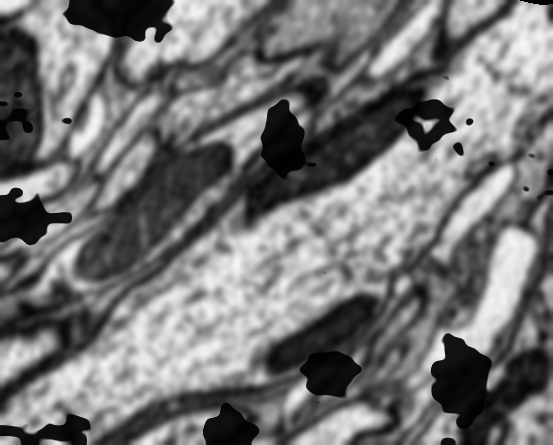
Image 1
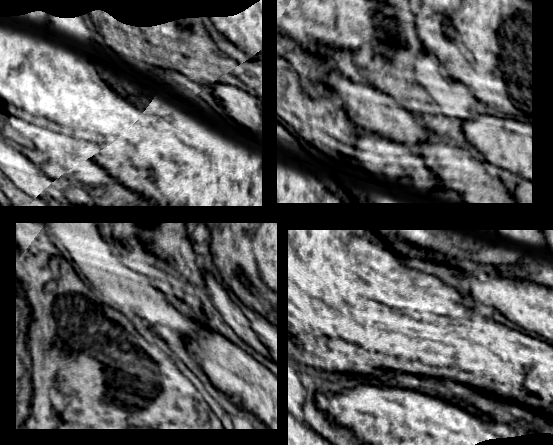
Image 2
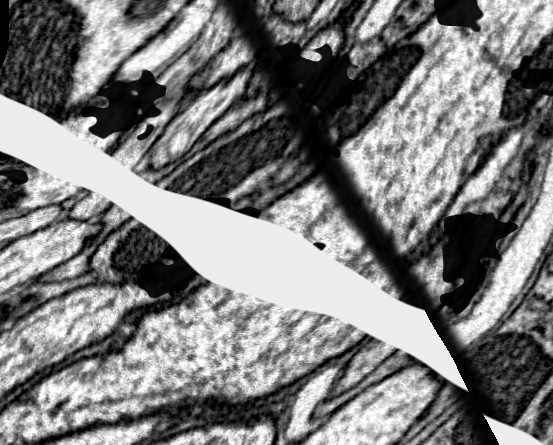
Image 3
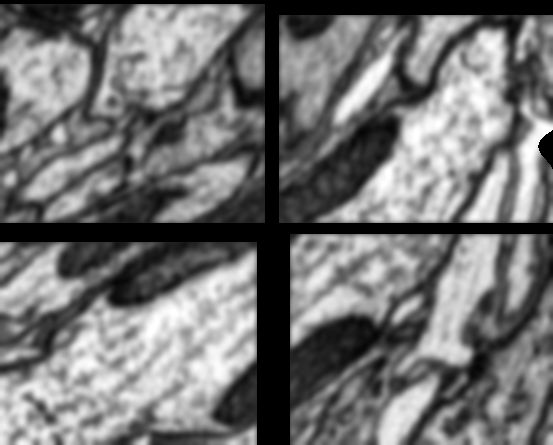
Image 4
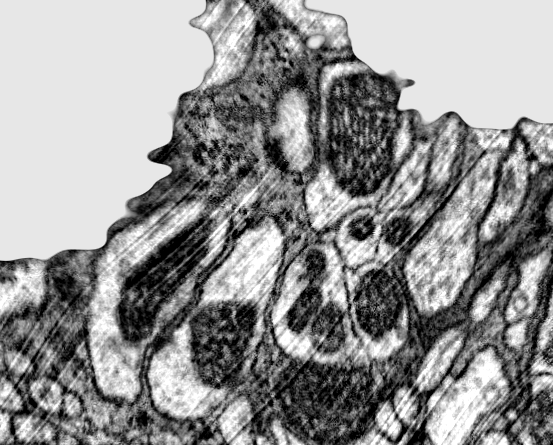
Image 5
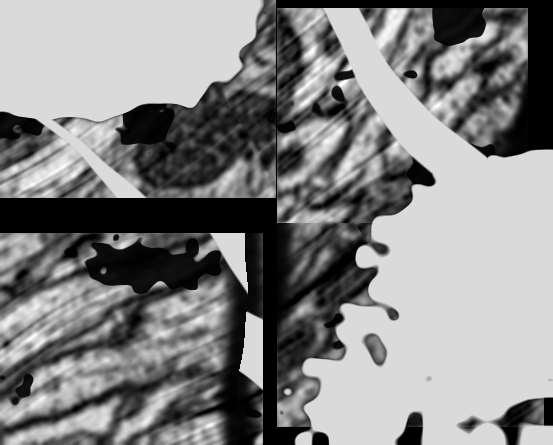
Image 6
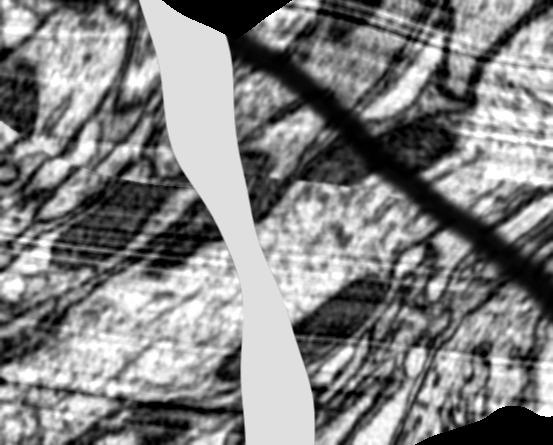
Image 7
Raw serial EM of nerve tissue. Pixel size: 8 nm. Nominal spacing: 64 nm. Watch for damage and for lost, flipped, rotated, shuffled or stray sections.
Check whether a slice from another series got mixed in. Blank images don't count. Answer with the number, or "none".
5

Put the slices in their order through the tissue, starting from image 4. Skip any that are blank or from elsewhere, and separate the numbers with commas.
4, 7, 1, 2, 3, 6

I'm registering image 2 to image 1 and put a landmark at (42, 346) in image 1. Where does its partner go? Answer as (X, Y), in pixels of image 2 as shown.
(538, 315)

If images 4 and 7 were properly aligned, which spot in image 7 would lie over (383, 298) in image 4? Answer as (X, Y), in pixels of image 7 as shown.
(384, 256)

